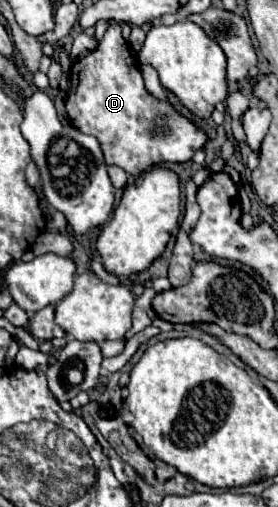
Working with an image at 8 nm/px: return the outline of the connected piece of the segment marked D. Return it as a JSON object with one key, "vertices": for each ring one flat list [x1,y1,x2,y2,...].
{"vertices":[[111,23,99,45,77,61,71,69,71,89,67,93,67,115,71,125,97,137,105,163,117,165,129,175,141,175,159,163,185,163,207,143,207,133,183,117,169,101,155,99,143,83,139,67,131,63,131,51,121,37,121,25]]}

